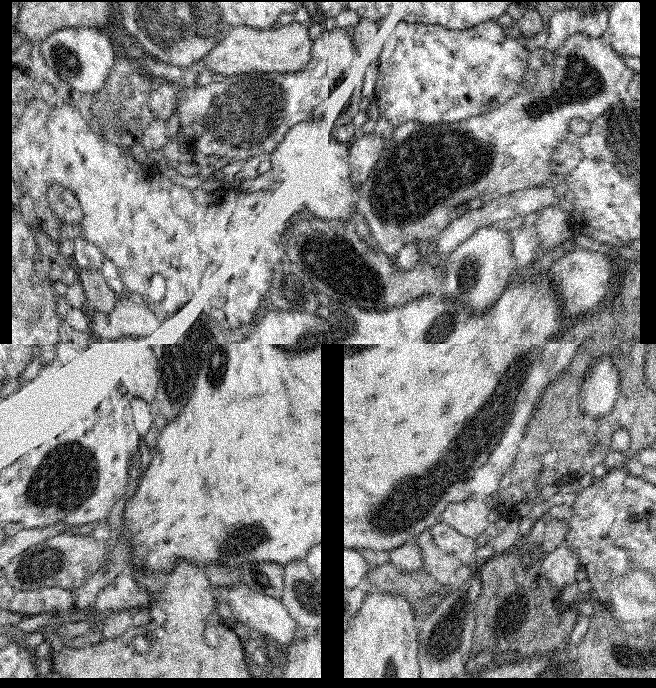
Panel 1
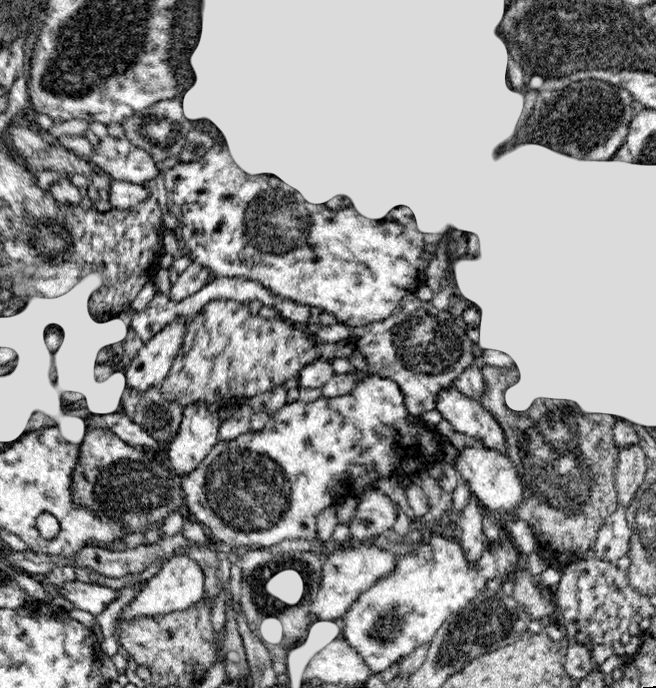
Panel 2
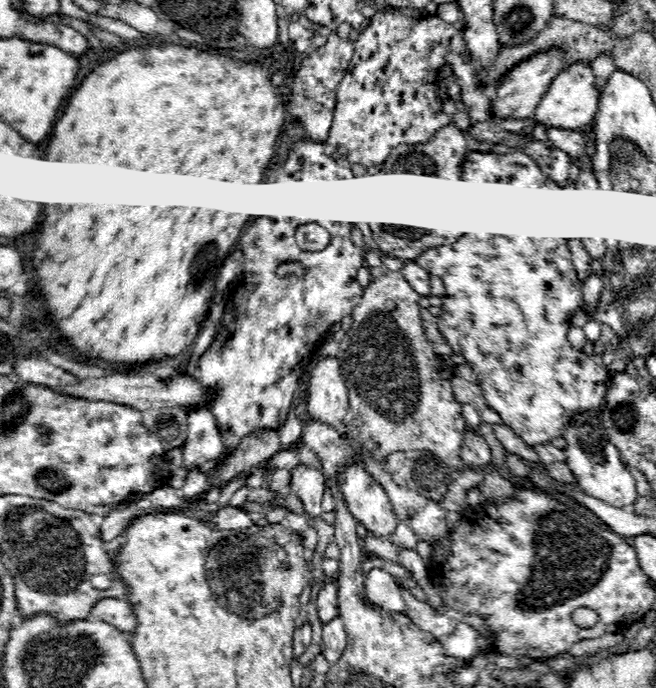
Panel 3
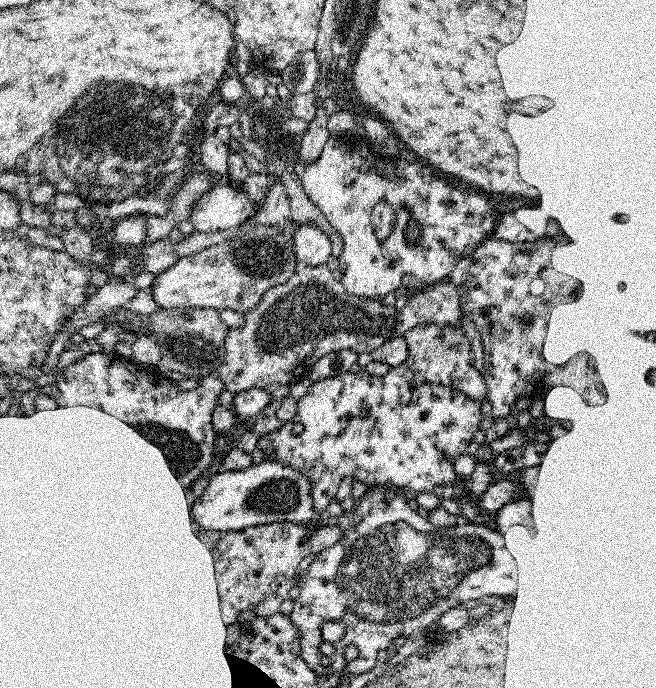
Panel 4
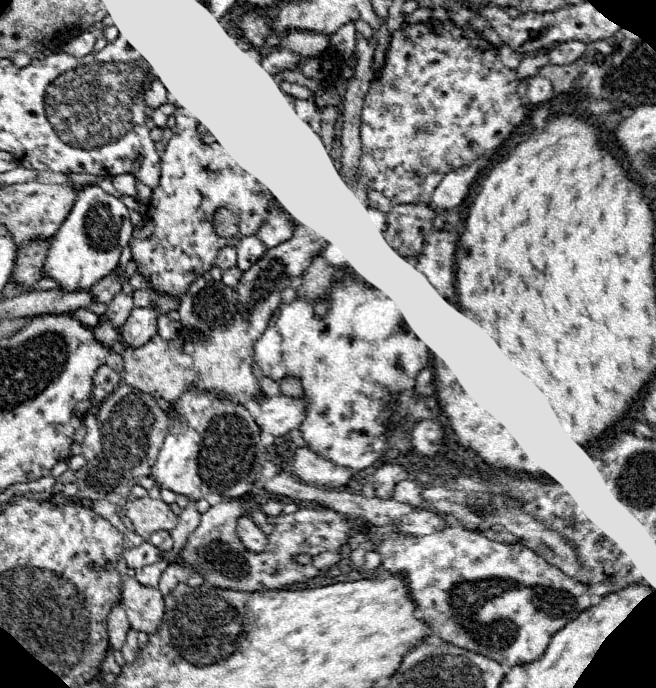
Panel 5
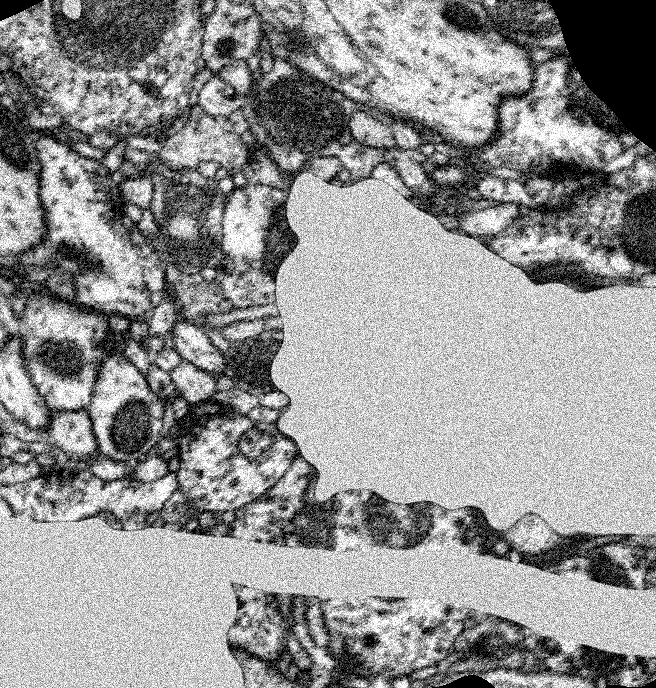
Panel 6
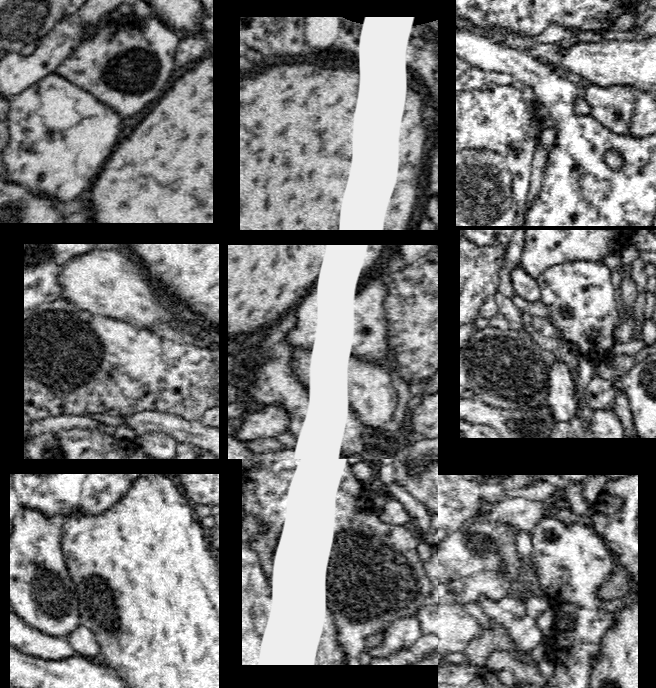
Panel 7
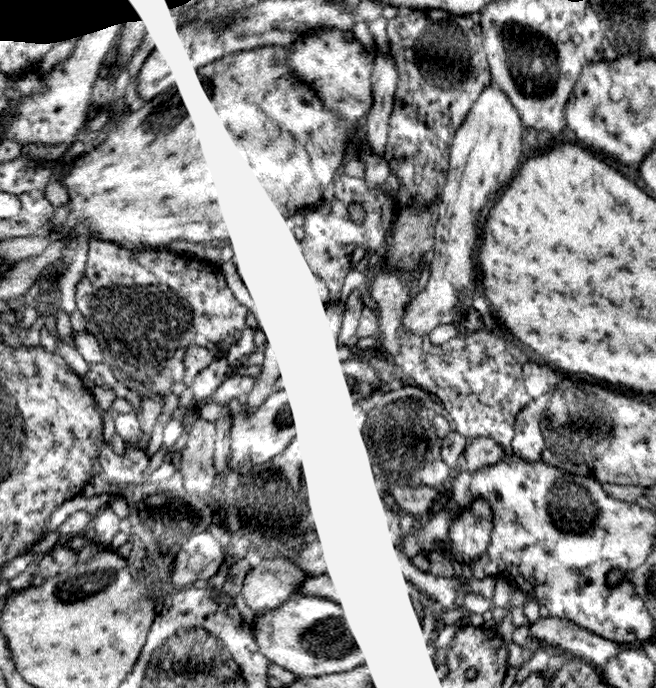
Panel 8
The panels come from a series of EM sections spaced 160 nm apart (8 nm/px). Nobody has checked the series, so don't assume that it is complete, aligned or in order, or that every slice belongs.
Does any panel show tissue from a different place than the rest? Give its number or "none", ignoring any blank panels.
1

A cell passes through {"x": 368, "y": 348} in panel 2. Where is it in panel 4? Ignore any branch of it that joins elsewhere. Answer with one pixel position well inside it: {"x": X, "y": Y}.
{"x": 436, "y": 354}

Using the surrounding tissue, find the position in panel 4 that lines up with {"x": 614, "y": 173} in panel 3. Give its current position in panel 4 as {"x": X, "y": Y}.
{"x": 439, "y": 536}

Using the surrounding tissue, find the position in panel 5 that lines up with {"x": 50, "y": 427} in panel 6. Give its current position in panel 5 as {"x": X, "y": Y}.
{"x": 31, "y": 199}

